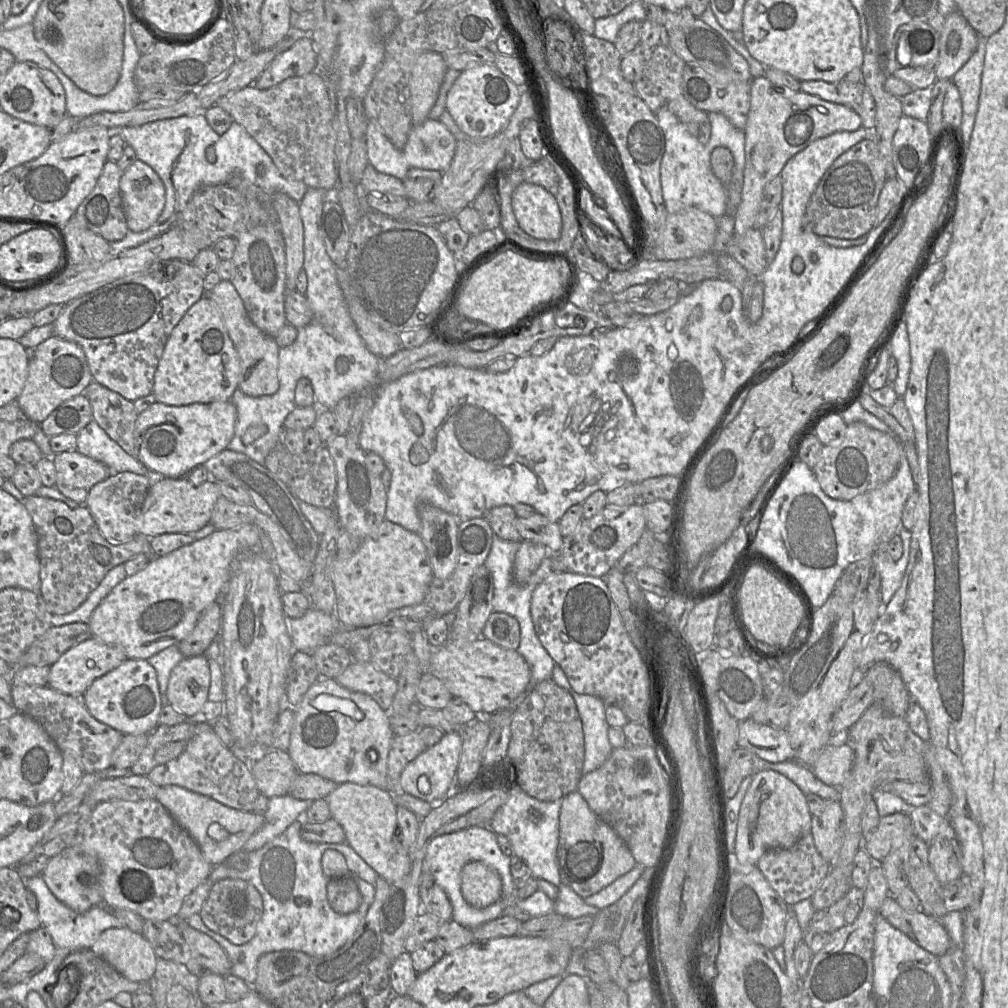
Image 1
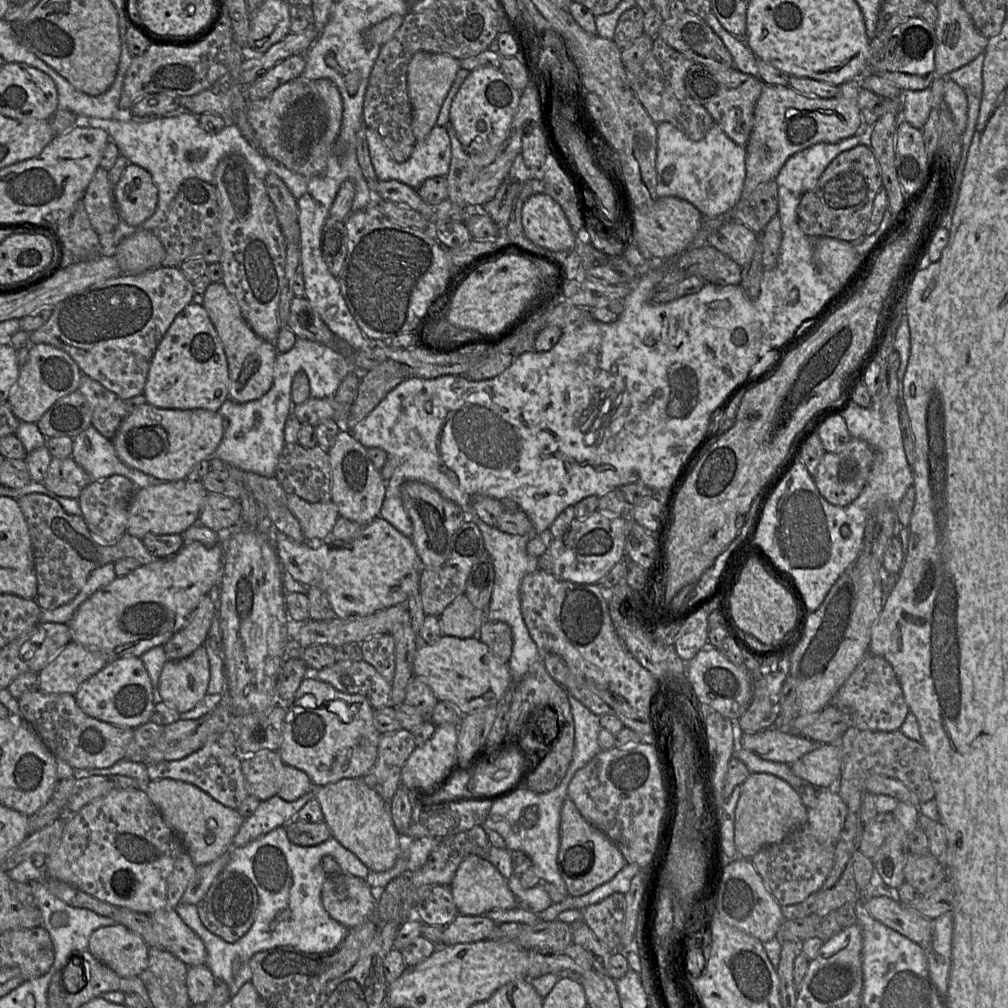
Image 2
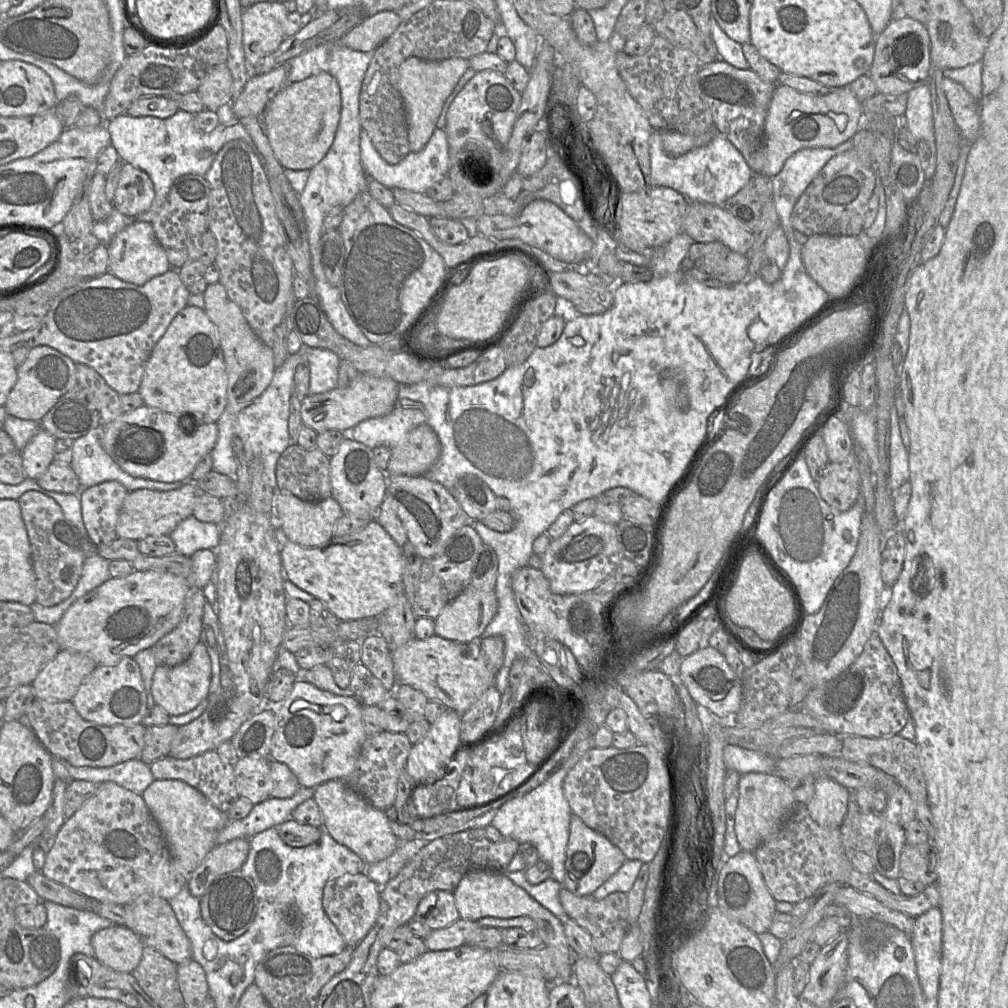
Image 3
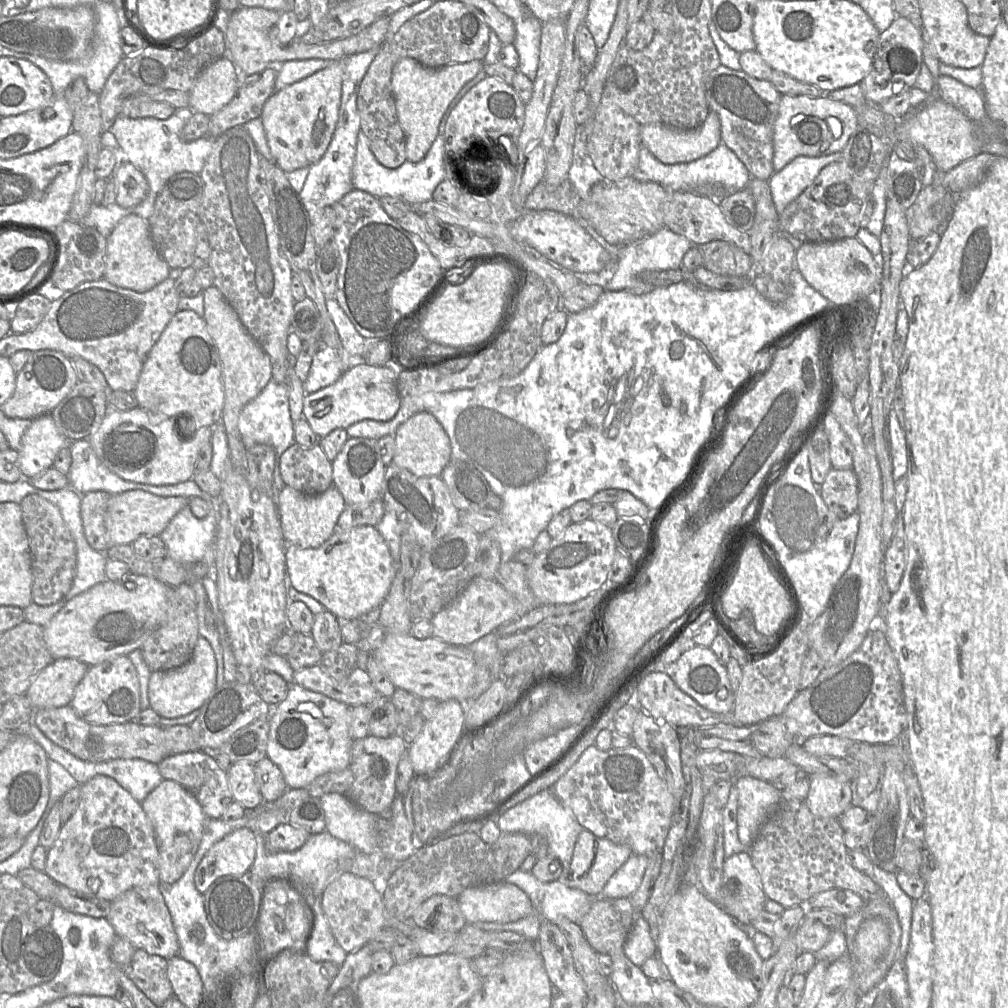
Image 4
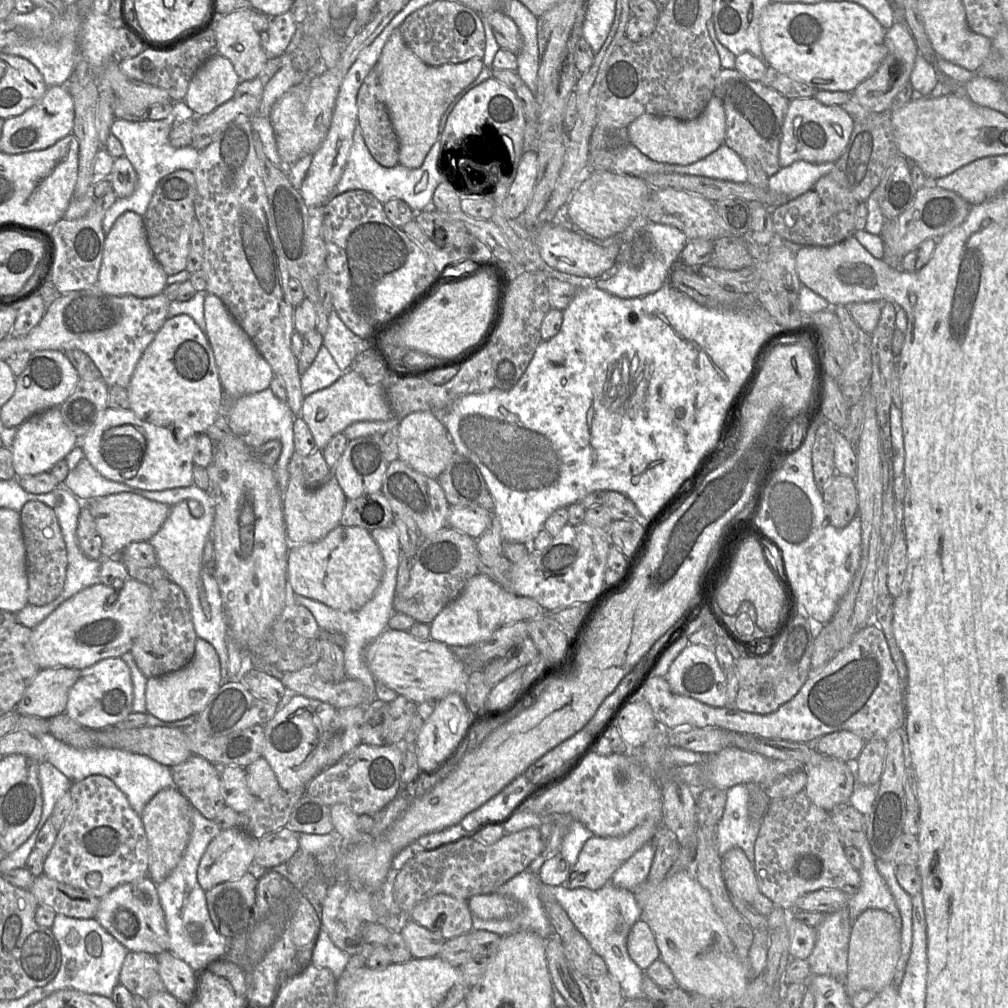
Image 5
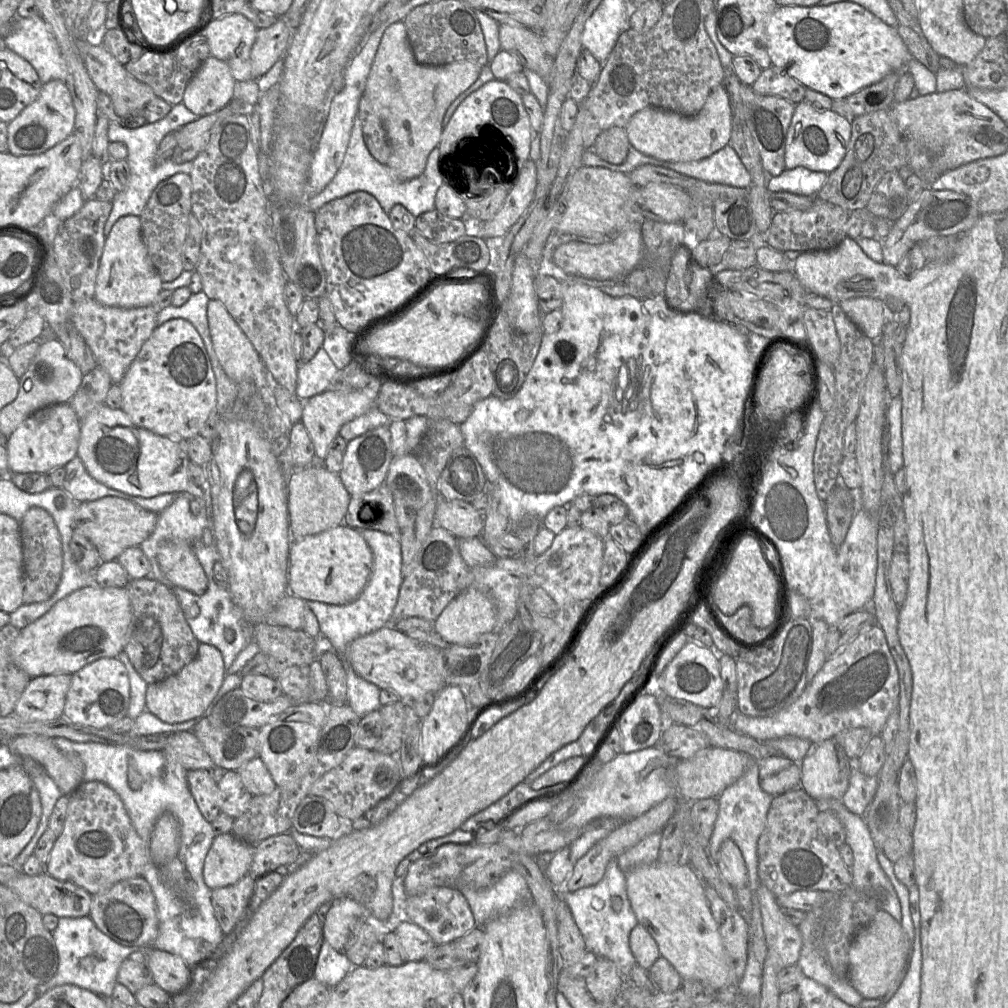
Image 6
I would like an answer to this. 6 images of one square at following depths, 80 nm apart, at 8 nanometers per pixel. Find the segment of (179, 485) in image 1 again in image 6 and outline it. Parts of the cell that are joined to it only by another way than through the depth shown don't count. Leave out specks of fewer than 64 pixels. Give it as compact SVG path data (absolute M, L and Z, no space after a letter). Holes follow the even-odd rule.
M106 496L97 500L78 503L74 529L86 536L97 548L100 560L107 562L117 560L126 548L139 546L154 531L157 519L158 513L145 510L128 499Z

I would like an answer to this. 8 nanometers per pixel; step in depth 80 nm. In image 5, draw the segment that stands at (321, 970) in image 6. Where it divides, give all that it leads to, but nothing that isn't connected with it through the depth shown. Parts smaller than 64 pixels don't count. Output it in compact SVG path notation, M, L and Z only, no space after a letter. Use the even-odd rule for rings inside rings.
M320 931L312 953L312 965L318 968L330 969L336 979L344 972L350 955L340 950L330 939L327 931Z

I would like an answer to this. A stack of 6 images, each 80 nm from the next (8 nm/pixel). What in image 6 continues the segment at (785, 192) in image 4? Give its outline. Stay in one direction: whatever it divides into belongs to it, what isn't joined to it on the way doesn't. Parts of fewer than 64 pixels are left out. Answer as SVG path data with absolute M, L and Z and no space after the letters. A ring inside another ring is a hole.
M803 166L785 169L780 175L773 176L767 183L771 192L787 191L798 195L814 196L824 186L828 173L812 171Z

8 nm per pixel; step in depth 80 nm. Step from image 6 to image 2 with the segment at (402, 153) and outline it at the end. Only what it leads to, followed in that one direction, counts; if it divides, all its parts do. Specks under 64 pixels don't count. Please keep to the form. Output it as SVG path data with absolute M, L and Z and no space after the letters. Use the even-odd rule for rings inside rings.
M419 51L411 57L407 68L407 90L412 107L411 128L416 141L424 140L436 125L440 108L460 68L459 59L447 54Z

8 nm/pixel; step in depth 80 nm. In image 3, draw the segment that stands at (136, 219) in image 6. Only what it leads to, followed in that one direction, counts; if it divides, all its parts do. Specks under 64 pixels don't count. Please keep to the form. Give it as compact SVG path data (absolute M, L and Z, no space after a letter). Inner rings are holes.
M134 222L120 231L108 244L108 271L117 278L135 285L143 285L153 277L170 269L163 247L158 242L151 223Z

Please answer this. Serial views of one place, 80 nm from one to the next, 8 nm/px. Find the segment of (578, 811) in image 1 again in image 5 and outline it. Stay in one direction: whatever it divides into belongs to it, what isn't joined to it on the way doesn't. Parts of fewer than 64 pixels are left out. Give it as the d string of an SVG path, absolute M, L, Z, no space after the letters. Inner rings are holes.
M647 819L625 835L618 837L593 836L583 845L576 863L571 867L563 886L568 889L588 888L597 890L607 884L617 869L645 843L652 840L659 830L660 820Z

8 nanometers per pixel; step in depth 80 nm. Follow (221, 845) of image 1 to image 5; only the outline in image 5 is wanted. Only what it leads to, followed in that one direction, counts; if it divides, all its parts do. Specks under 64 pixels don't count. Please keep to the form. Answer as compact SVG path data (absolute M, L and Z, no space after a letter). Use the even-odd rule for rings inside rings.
M177 788L160 790L145 805L141 819L148 841L148 876L155 884L163 882L180 862L192 830L193 809L189 800Z

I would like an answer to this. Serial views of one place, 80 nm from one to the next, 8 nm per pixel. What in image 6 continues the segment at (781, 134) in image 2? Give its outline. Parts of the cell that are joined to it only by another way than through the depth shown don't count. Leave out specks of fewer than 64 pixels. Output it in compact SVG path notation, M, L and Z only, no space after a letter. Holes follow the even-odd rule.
M807 101L795 105L794 114L787 131L785 167L793 169L803 166L812 171L830 173L846 155L851 138L851 122L830 110L818 110Z

